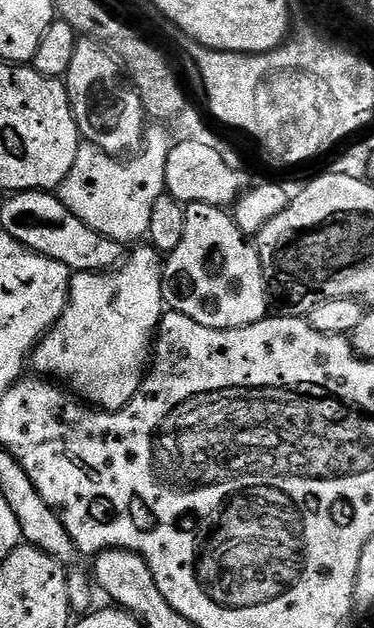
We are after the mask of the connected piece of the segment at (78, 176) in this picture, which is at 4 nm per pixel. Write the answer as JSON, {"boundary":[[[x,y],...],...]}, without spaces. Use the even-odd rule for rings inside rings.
{"boundary":[[[153,124],[146,129],[143,149],[126,162],[110,158],[95,144],[82,141],[75,164],[71,164],[71,172],[59,187],[63,204],[67,204],[67,208],[71,208],[71,212],[83,220],[83,224],[95,228],[95,232],[116,242],[140,243],[148,235],[155,200],[166,193],[165,169],[171,139],[161,126],[164,125]]]}

